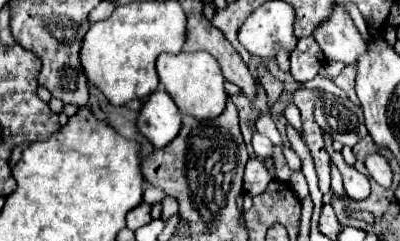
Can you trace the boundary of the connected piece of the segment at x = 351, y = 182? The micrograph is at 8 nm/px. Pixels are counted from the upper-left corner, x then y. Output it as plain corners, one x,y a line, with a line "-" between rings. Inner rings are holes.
322,130
323,138
325,141
325,149
329,154
331,161
337,164
337,168
343,174
343,184
345,184
345,192
353,198
353,200
365,200
369,196
369,180
367,176
359,174
355,168
351,168
345,162
341,152
333,149
333,138
329,132

